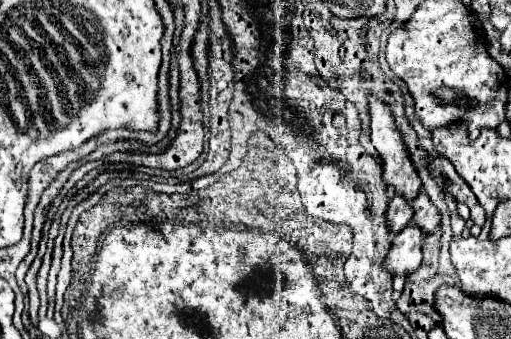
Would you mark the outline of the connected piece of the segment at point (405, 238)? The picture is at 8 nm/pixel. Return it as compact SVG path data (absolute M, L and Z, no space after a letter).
M414 225L402 229L394 239L388 257L384 259L384 269L392 275L408 277L422 263L422 243L424 235Z

